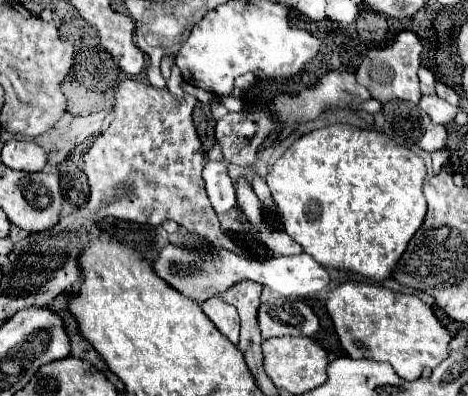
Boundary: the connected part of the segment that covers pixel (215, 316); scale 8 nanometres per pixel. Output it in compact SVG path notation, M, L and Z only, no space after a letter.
M218 297L208 299L202 303L202 311L210 317L210 321L218 327L222 335L226 335L234 345L238 343L238 331L240 331L240 319L236 313L236 307L220 301Z

